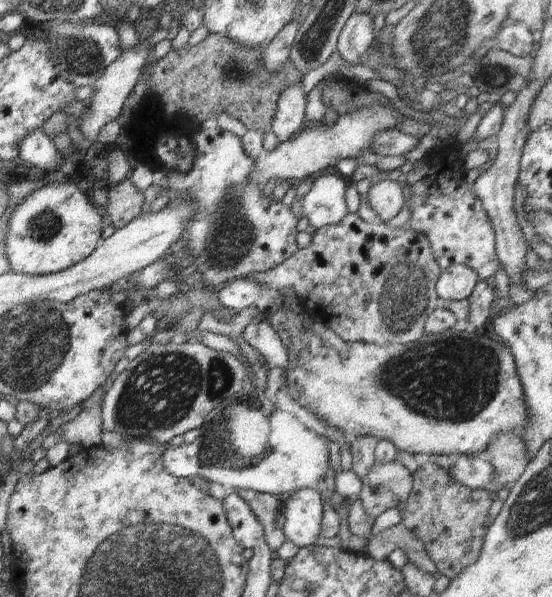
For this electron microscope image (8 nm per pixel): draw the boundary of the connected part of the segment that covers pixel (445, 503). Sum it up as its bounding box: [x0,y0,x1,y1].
[401,461,493,579]

